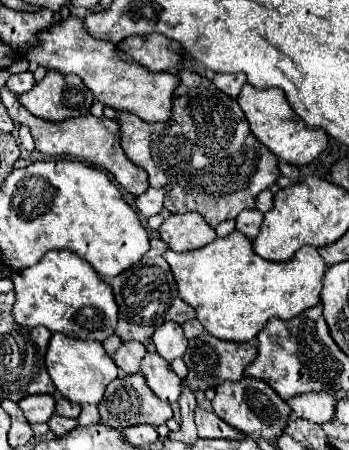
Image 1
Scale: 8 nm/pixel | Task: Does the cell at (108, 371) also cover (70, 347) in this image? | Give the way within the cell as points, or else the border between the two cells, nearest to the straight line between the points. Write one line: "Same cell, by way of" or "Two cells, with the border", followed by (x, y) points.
Same cell, by way of (98, 365)

